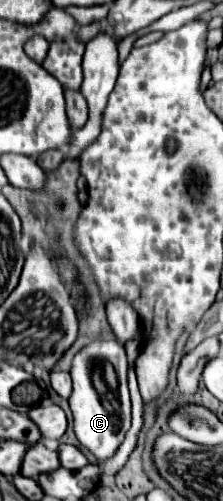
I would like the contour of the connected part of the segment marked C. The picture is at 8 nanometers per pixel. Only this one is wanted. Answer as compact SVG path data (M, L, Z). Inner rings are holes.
M102 341L84 347L72 363L72 381L74 391L70 397L70 409L74 415L74 433L78 441L98 459L108 461L116 455L118 447L122 445L130 425L130 393L128 393L128 357L124 345L118 341ZM112 369L116 377L116 385L108 385L106 371ZM102 383L102 389L100 389Z

